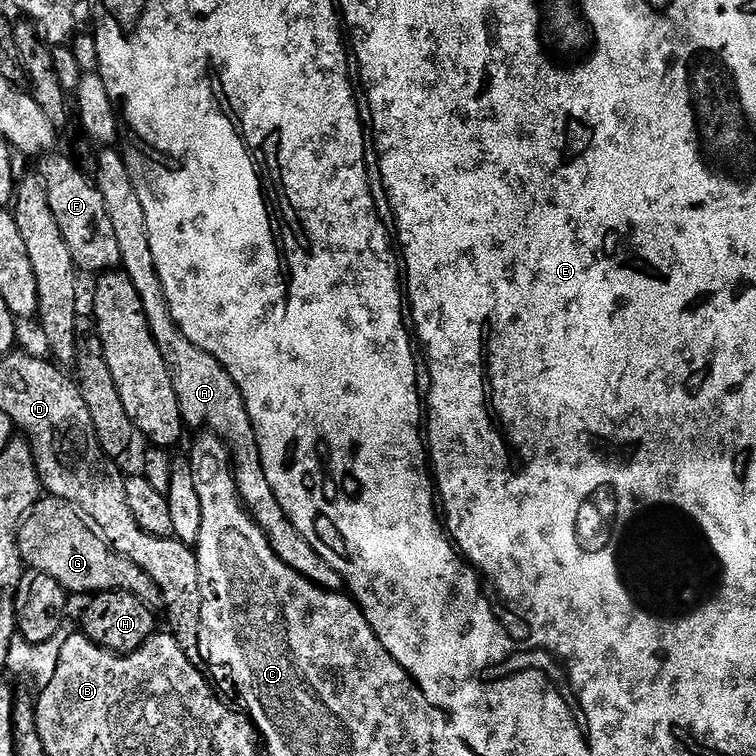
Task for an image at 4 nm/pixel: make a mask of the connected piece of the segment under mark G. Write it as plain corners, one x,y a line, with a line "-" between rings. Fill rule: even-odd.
45,495
39,499
25,517
17,534
20,559
33,569
33,573
49,575
60,583
68,594
88,592
128,592
149,606
161,603
160,587
143,572
137,564
130,562
100,537
99,532
88,523
76,505
57,496

